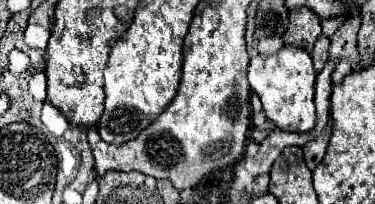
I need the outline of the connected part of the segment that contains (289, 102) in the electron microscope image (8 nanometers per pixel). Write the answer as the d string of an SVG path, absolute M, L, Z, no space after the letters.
M284 45L274 55L254 55L248 67L248 83L252 91L260 97L264 115L282 131L308 133L316 125L314 107L314 81L316 71L312 59L306 51L294 45Z

